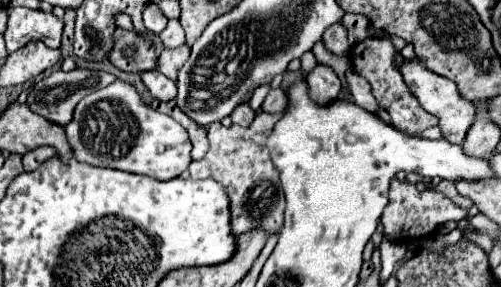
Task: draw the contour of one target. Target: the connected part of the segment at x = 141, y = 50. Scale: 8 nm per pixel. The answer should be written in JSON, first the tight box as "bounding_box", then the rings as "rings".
{"bounding_box":[108,29,156,71],"rings":[[[116,29],[114,47],[108,53],[108,59],[122,71],[150,71],[156,65],[154,47],[148,39],[142,39],[134,31]]]}

